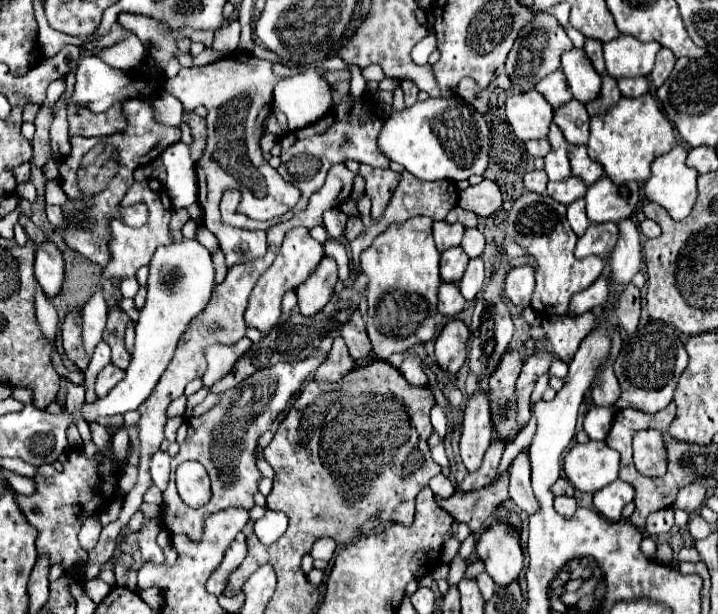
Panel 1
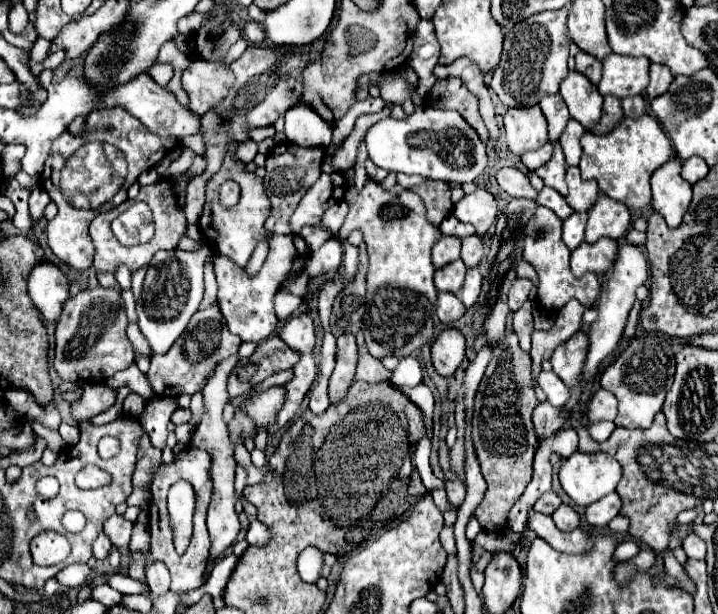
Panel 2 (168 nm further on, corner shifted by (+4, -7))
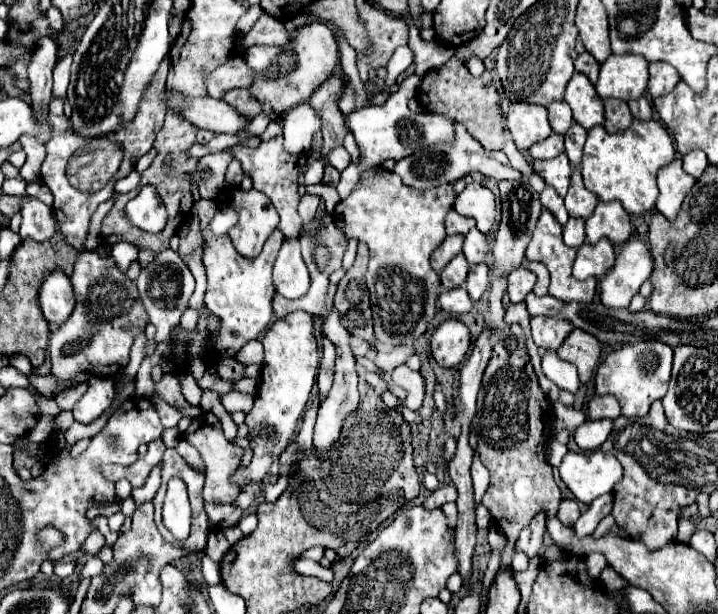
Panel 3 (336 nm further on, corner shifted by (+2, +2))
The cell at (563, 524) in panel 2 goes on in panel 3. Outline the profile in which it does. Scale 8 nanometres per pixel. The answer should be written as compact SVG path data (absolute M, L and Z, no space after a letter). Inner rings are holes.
M561 500L559 504L559 512L557 512L557 518L565 524L565 526L573 526L579 518L579 506L575 500Z

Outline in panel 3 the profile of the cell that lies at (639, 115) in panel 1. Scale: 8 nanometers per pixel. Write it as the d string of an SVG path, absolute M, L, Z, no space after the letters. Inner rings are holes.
M633 120L627 132L607 134L603 126L595 126L587 134L583 148L581 174L585 186L599 196L599 200L619 200L629 214L643 214L655 206L657 200L657 170L675 158L675 146L669 132L657 120Z

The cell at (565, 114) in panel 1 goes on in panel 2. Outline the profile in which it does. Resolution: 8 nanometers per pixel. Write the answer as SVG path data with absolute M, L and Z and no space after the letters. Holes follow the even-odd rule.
M573 119L567 123L567 127L565 127L565 131L563 131L561 139L559 139L559 143L561 143L563 151L565 151L567 165L579 165L579 159L581 159L579 139L581 139L583 133L585 133L585 127L581 123L577 123Z

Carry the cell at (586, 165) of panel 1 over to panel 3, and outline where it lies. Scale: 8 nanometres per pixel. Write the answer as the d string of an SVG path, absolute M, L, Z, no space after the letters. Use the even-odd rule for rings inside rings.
M573 170L573 174L571 174L571 186L569 186L569 192L565 196L567 212L571 216L589 218L591 212L593 212L593 208L595 208L595 204L597 204L597 196L585 188L581 172Z

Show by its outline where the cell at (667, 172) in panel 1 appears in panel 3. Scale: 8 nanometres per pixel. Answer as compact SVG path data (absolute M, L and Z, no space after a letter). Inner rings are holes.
M675 158L671 164L663 166L657 174L657 186L659 186L657 210L667 220L675 220L675 216L679 214L679 208L693 184L695 184L695 178L683 170L683 162L679 158Z

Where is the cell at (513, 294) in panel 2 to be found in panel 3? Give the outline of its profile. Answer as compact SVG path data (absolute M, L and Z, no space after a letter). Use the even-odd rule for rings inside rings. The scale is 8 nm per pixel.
M517 268L517 270L513 270L511 274L509 274L509 286L507 286L507 294L509 294L509 298L511 298L511 302L515 304L515 302L523 302L525 300L525 296L533 290L533 286L535 286L535 274L531 272L531 270L527 270L527 268Z

